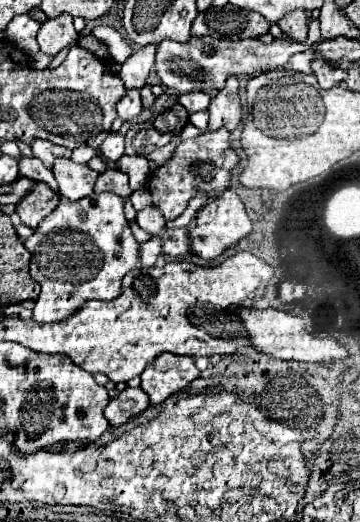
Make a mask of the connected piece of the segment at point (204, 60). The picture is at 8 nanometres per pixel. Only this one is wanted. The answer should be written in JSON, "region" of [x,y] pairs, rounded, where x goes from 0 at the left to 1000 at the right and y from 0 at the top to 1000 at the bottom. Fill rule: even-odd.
{"region":[[[864,40],[858,48],[858,67],[847,79],[825,82],[808,75],[764,75],[758,82],[731,82],[719,75],[669,75],[669,79],[642,79],[642,75],[597,75],[586,67],[569,71],[536,71],[525,82],[492,82],[492,79],[458,79],[436,90],[436,109],[431,109],[431,132],[436,148],[481,170],[492,182],[525,178],[525,174],[569,174],[592,178],[625,167],[625,155],[642,144],[719,144],[742,140],[758,132],[781,132],[808,105],[858,98],[875,82],[892,79],[886,67],[886,40]]]}

